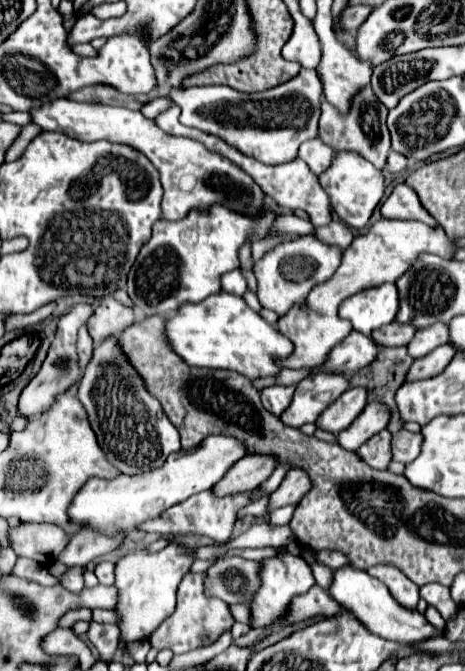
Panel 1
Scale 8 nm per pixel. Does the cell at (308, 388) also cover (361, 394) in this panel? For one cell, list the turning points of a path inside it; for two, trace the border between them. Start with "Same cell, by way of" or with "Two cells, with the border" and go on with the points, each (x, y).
Two cells, with the border (316, 424), (321, 413), (329, 405), (335, 403), (347, 389), (350, 389), (350, 386)

